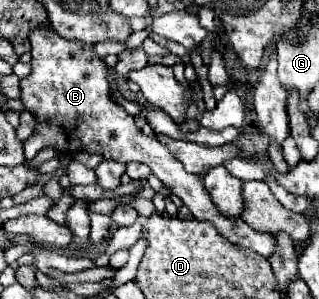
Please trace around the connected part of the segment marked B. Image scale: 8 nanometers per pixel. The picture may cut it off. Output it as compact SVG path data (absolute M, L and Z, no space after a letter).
M36 27L30 33L32 41L32 73L30 77L20 81L20 101L24 107L36 117L36 131L24 143L24 157L32 161L40 149L54 147L58 151L74 153L78 149L102 151L106 159L118 159L122 163L140 161L146 163L152 173L172 189L172 195L180 197L182 203L190 209L190 213L200 221L210 221L218 227L218 231L234 245L242 245L244 249L252 249L258 255L270 259L274 253L276 237L272 233L258 233L242 219L222 217L216 205L210 201L202 179L186 173L182 163L162 145L156 137L148 137L134 125L134 117L130 117L120 105L116 105L108 97L106 83L106 65L94 57L92 45L80 41L68 41L58 37L52 29Z

